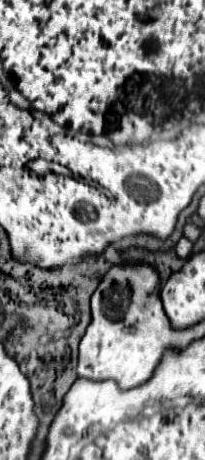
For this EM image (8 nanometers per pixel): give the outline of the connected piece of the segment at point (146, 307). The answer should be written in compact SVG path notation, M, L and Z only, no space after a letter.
M149 265L113 267L93 293L91 311L93 319L79 343L77 377L91 381L115 379L123 391L147 383L169 351L167 345L175 345L175 331L159 299L157 271Z

